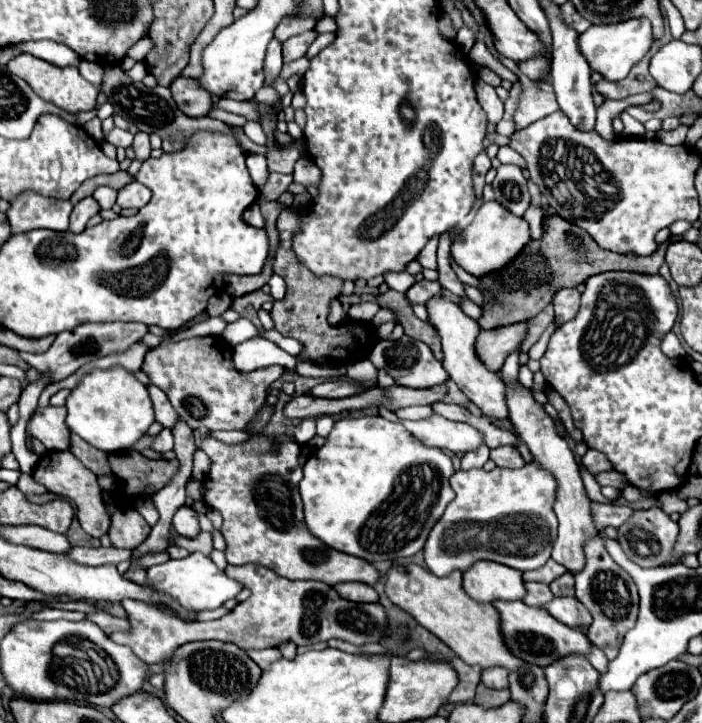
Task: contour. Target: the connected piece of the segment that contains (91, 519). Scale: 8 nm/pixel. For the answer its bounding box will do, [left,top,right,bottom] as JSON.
[32,451,110,537]

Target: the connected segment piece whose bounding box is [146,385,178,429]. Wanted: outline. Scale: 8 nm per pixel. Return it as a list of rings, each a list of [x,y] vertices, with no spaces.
[[[148,385],[146,389],[148,389],[150,399],[152,399],[152,403],[154,403],[156,421],[158,421],[158,423],[162,423],[164,427],[172,429],[172,427],[174,427],[174,423],[178,421],[178,413],[176,413],[176,411],[174,411],[174,407],[170,405],[168,397],[166,397],[166,395],[156,387],[156,385]]]

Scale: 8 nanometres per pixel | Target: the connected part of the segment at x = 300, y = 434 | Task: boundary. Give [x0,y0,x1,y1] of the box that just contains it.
[294,417,316,445]

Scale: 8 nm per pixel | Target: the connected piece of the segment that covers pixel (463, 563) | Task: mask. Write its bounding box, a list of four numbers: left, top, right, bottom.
[424,461,556,575]

